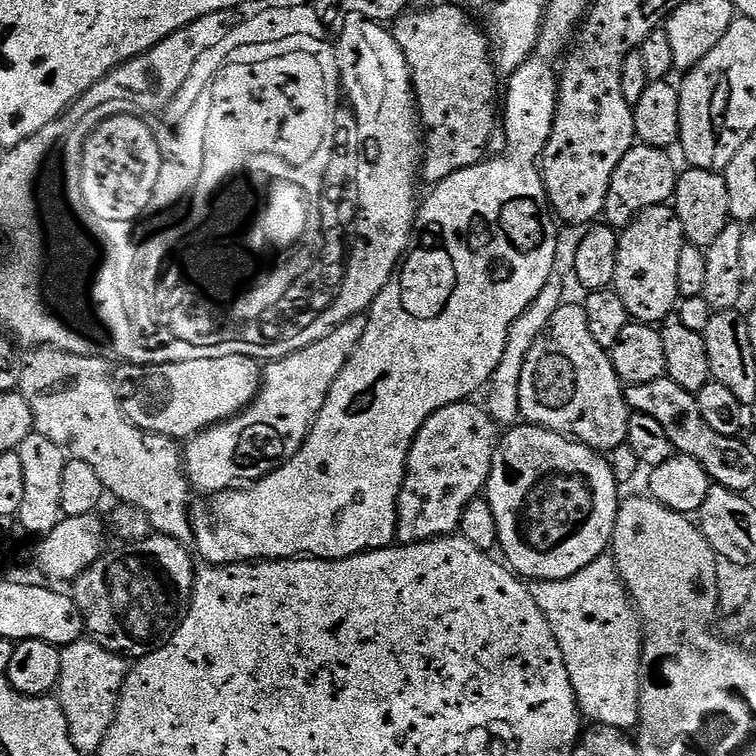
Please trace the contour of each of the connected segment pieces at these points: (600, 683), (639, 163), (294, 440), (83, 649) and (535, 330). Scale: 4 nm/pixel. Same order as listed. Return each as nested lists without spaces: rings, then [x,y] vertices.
[[[611,555],[599,556],[565,580],[537,580],[530,591],[562,650],[581,717],[596,726],[635,729],[640,722],[642,625]]]
[[[637,142],[628,151],[626,158],[618,162],[610,178],[610,188],[606,194],[602,213],[603,219],[611,227],[623,230],[628,227],[632,217],[637,216],[642,210],[659,204],[667,205],[675,197],[678,168],[672,165],[668,155],[665,149]]]
[[[367,315],[352,316],[322,338],[318,338],[318,342],[310,342],[302,350],[271,361],[263,369],[260,390],[247,408],[242,409],[236,416],[231,416],[229,420],[191,437],[183,445],[184,471],[189,485],[195,491],[197,488],[204,492],[200,494],[227,492],[241,482],[255,482],[269,476],[275,468],[282,467],[304,445],[312,423],[319,418],[322,406],[330,394],[330,386],[334,386],[338,374],[342,374],[342,366],[346,366],[354,350],[358,350],[358,342],[362,342],[362,334],[366,334],[367,321]]]
[[[81,638],[60,648],[62,674],[58,699],[68,723],[68,733],[82,754],[99,753],[102,742],[112,725],[120,687],[124,685],[126,660],[119,652],[98,646],[91,638]]]
[[[553,274],[546,286],[542,286],[542,294],[538,294],[538,298],[534,298],[534,302],[530,302],[530,306],[526,306],[526,310],[522,310],[520,317],[510,326],[506,350],[502,350],[502,362],[498,362],[498,370],[494,370],[486,385],[486,407],[493,424],[512,426],[521,419],[518,390],[522,386],[522,366],[526,366],[526,354],[530,354],[534,342],[538,342],[538,338],[547,330],[554,310],[558,310],[565,300],[564,284],[559,280],[559,275]]]

